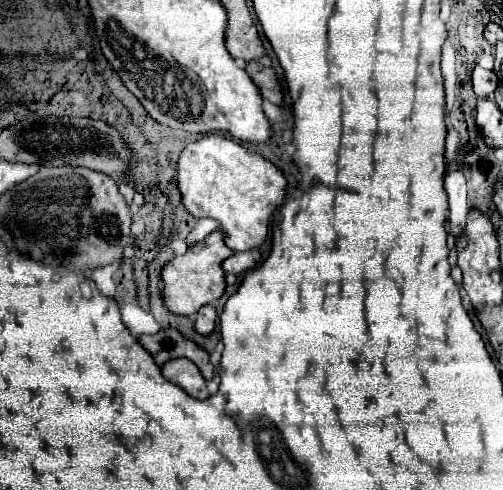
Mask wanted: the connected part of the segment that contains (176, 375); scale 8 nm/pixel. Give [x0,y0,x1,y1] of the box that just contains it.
[161,358,209,400]

